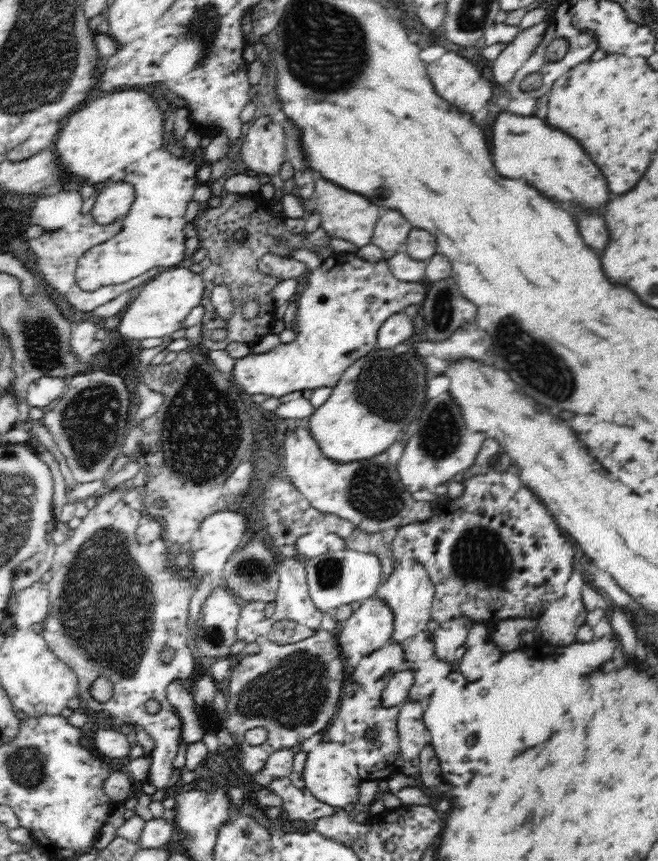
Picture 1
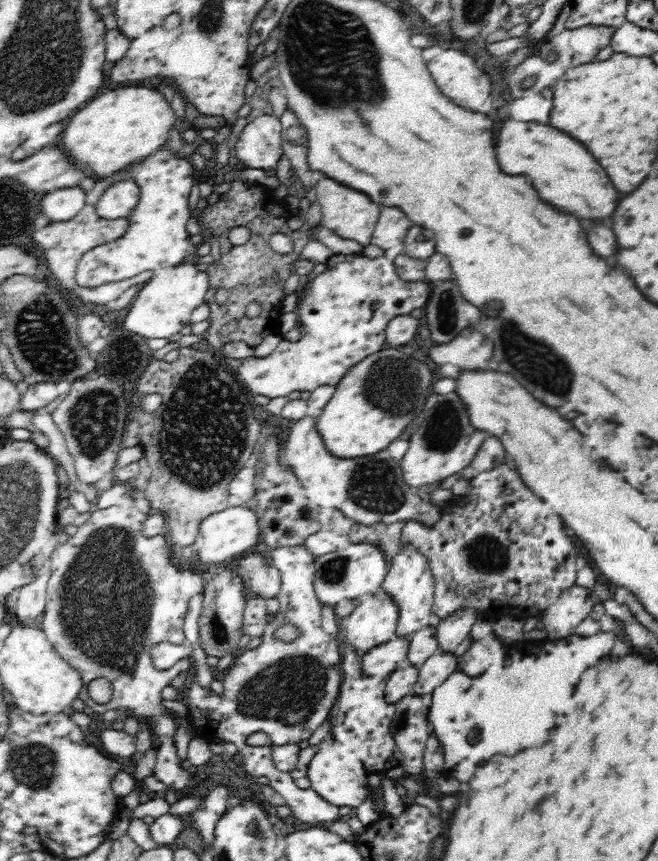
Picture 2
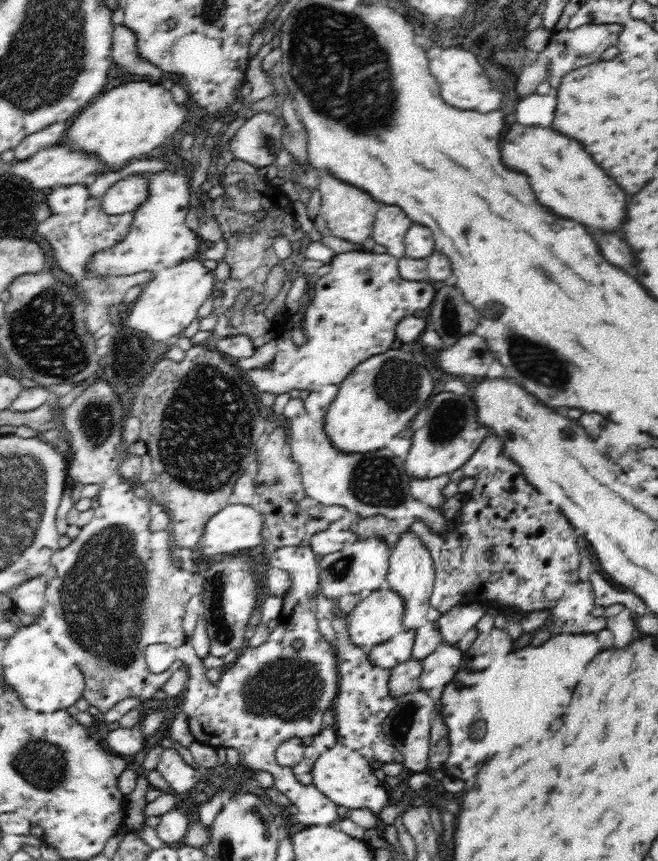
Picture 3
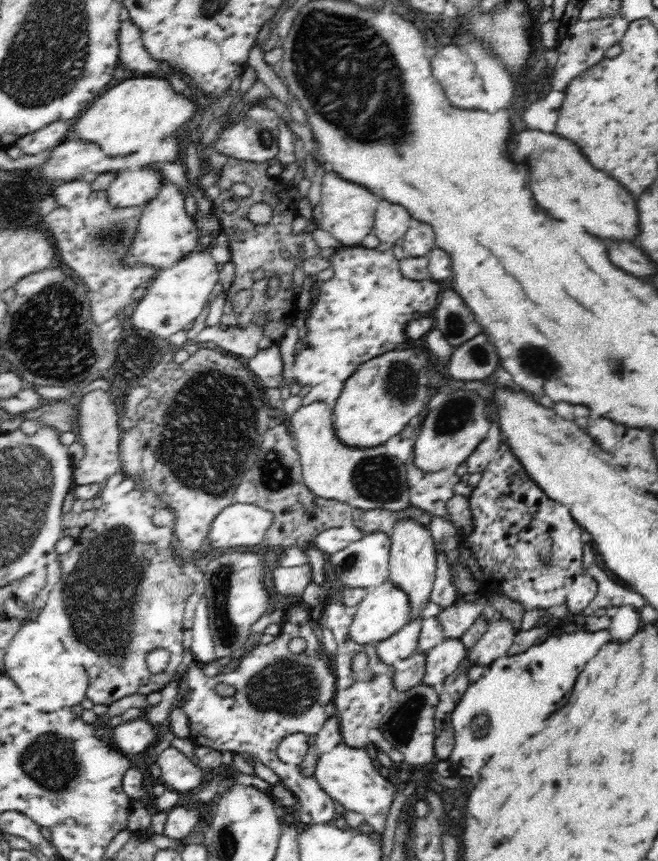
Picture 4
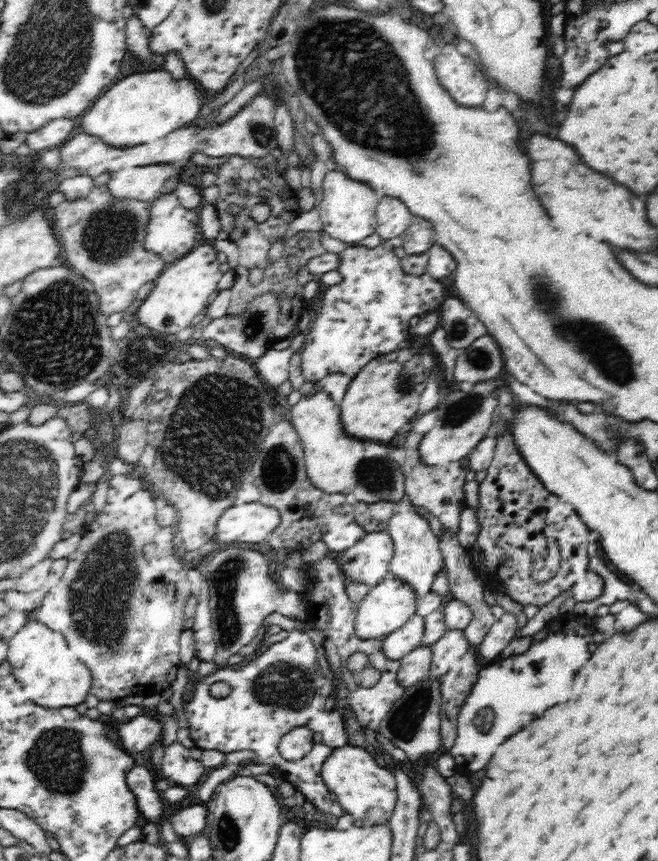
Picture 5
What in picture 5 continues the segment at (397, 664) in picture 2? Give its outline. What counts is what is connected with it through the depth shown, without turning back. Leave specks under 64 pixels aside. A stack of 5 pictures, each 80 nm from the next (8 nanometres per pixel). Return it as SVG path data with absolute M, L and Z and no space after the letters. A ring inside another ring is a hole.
M414 613L404 626L382 639L384 655L390 660L400 660L418 648L422 642L424 624L424 617Z

